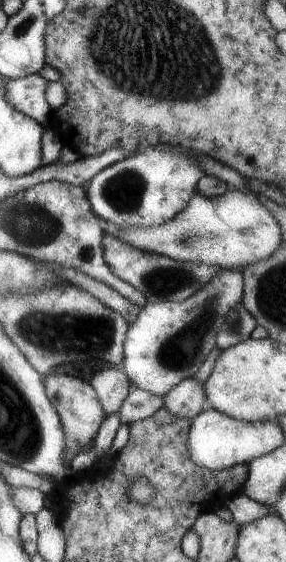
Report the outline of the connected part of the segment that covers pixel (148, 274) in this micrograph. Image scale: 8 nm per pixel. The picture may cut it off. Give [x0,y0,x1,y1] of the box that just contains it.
[102,231,225,303]

